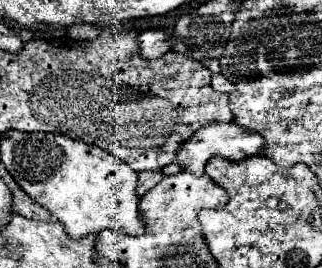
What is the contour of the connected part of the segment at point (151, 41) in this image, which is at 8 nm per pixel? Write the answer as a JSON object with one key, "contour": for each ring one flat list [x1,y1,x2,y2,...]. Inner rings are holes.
{"contour":[[159,29,143,31,143,33,139,35,141,55,147,57,147,59,157,59,157,57,165,55,165,53,173,47,171,37,173,37,173,35,165,33,165,31,159,31]]}

